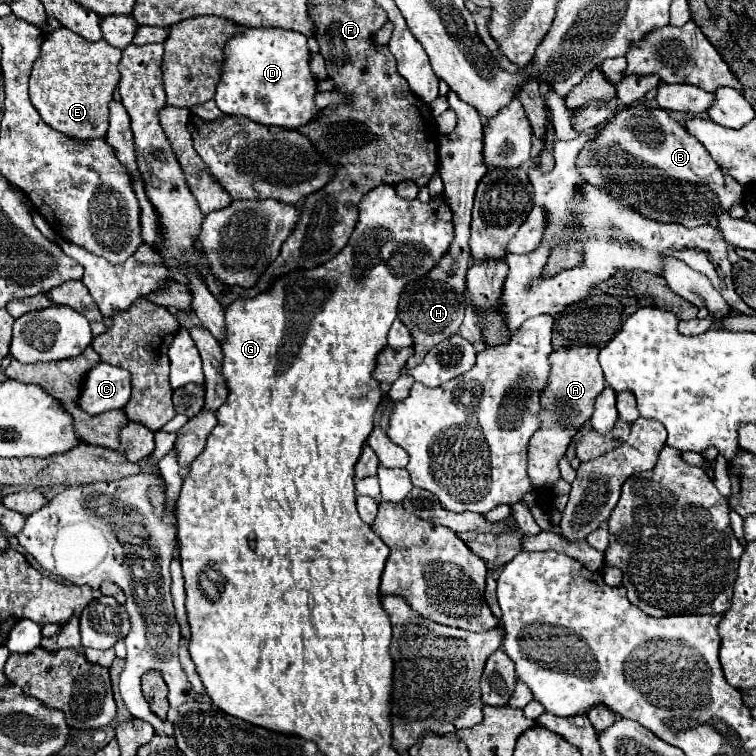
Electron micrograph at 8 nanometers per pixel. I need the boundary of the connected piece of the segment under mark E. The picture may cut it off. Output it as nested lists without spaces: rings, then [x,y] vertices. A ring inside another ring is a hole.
[[[58,28],[46,36],[40,56],[34,62],[30,102],[48,126],[70,138],[104,138],[108,130],[108,104],[120,80],[120,58],[122,52],[104,40],[90,42],[68,28]]]

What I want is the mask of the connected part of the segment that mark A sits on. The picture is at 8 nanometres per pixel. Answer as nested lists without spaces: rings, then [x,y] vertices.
[[[570,346],[554,350],[548,356],[550,376],[546,388],[540,394],[540,428],[534,432],[528,444],[528,476],[534,488],[550,488],[556,480],[560,480],[558,464],[564,458],[566,448],[576,432],[584,428],[594,412],[596,396],[604,390],[604,376],[598,362],[598,352],[600,350],[596,346]]]

